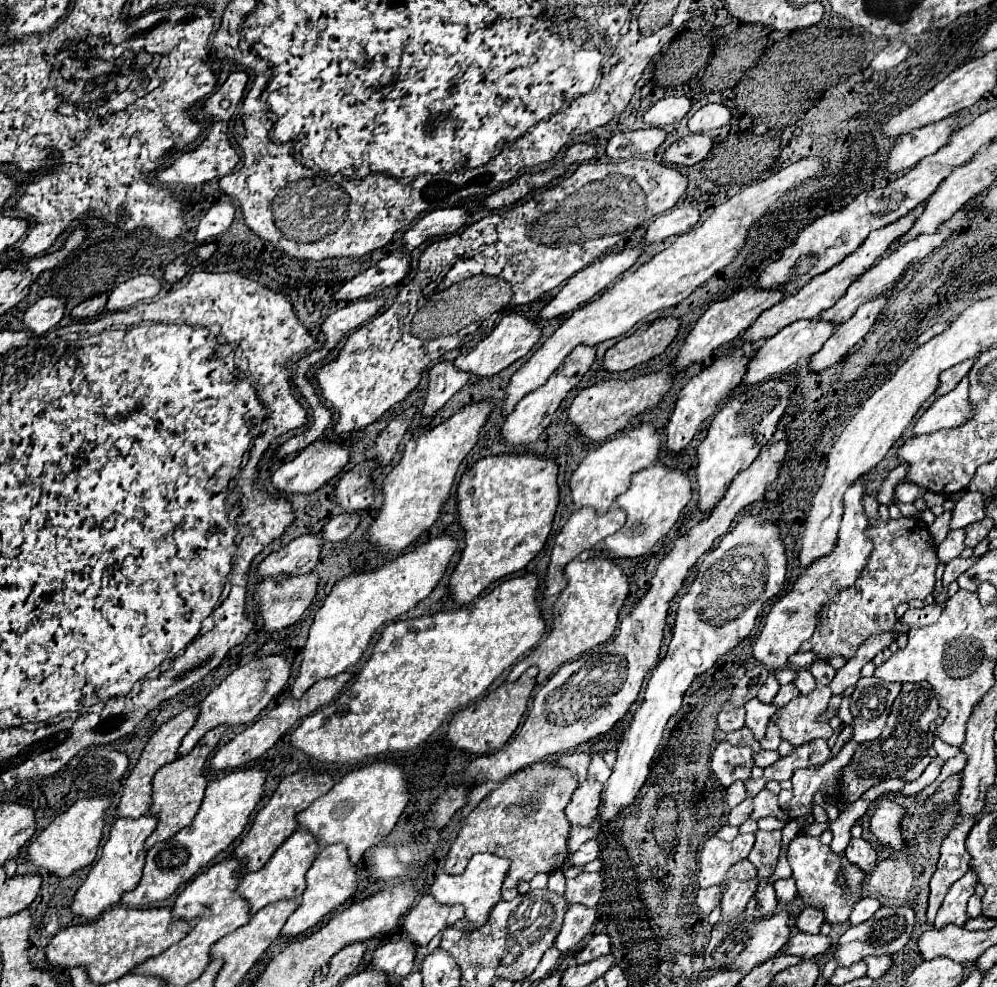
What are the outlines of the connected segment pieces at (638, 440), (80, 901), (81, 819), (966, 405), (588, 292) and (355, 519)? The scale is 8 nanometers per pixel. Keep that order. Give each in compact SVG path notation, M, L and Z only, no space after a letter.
M641 423L625 433L611 437L599 449L593 449L571 477L571 495L577 507L593 507L597 513L609 511L613 501L629 489L631 475L653 465L661 453L661 433L653 423Z
M143 815L139 819L119 817L115 821L115 825L111 827L109 841L103 847L101 859L93 865L85 883L79 887L75 895L75 901L71 905L75 915L81 915L85 919L97 919L103 911L111 909L113 905L119 905L123 893L133 891L139 885L143 865L145 865L145 855L147 855L145 839L155 831L155 827L157 827L155 815Z
M111 795L77 799L65 813L55 817L53 823L29 845L27 861L31 861L37 867L51 869L51 873L57 877L69 877L71 873L91 865L97 855L99 841L103 837L105 811L109 809L109 805L111 805Z
M965 377L951 393L941 395L915 423L915 435L935 433L939 429L953 429L965 425L973 417L973 407L969 401L969 379Z
M633 247L633 249L623 249L623 251L619 251L619 253L611 253L611 255L605 255L605 257L601 257L599 261L595 261L595 263L591 263L589 267L585 267L583 271L579 271L577 275L573 275L567 283L565 283L565 287L561 289L561 293L555 297L555 299L551 299L543 309L541 309L541 319L553 319L553 317L561 317L561 315L567 315L567 313L571 313L571 311L575 311L577 307L581 307L581 305L585 305L585 303L589 303L589 301L593 301L597 295L601 295L619 275L623 275L629 267L633 267L635 263L637 263L637 259L639 259L639 255L643 253L645 249L643 247Z
M343 513L337 517L331 517L329 523L323 527L321 535L325 541L343 541L347 539L359 525L359 515L357 513Z

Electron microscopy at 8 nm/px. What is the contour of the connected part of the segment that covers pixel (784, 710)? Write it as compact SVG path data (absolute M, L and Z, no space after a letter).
M817 685L811 693L799 695L789 701L789 705L781 707L773 721L781 731L781 739L789 741L793 747L801 747L817 737L829 739L833 729L829 725L817 725L817 717L827 709L831 699L831 689L825 685Z

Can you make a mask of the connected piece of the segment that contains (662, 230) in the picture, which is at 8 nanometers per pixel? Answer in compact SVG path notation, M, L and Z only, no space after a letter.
M675 207L669 213L659 215L649 225L649 229L645 233L645 241L647 243L659 243L659 241L665 241L667 237L685 233L699 221L699 217L701 217L701 213L693 207Z

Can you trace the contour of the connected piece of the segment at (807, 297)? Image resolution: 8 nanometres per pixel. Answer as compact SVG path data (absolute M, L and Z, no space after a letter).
M925 203L917 205L911 213L903 215L903 217L897 219L895 223L891 223L891 225L879 229L879 231L869 233L867 239L865 239L851 255L847 255L839 265L835 265L833 269L829 269L829 271L817 275L815 279L811 279L811 281L809 281L803 289L799 289L795 295L785 297L777 307L771 307L771 309L767 309L765 313L761 313L761 315L757 317L757 321L743 333L741 343L749 341L749 343L753 345L753 343L757 343L759 339L765 339L765 337L775 335L777 331L781 331L781 329L787 327L787 325L791 325L791 323L797 321L797 319L815 319L817 315L821 315L825 309L829 309L833 303L837 303L839 297L845 295L845 291L849 289L849 285L851 285L853 281L857 281L865 271L869 271L869 269L885 255L885 249L889 249L899 237L903 237L903 235L913 227L913 223L915 223L917 217L923 213L923 209L925 209Z

